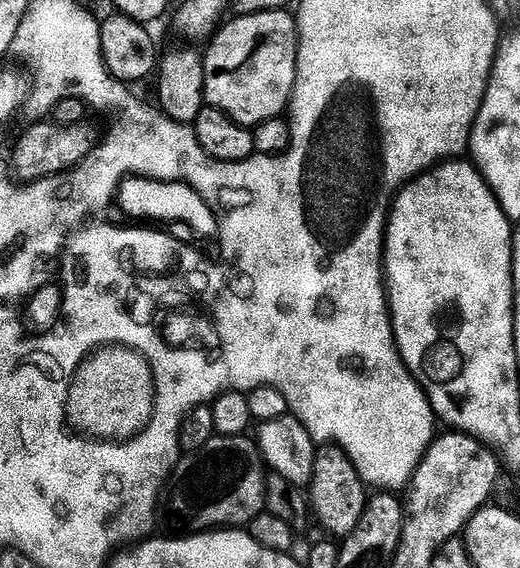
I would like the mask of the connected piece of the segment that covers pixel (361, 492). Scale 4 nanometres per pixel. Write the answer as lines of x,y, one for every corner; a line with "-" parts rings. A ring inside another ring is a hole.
320,446
316,449
312,483
310,485
310,508
316,515
316,520
325,528
327,535
332,538
345,538
358,526
362,514
367,510
370,499
369,489
364,479
355,469
354,462
335,446
-
368,491
368,492
367,492

